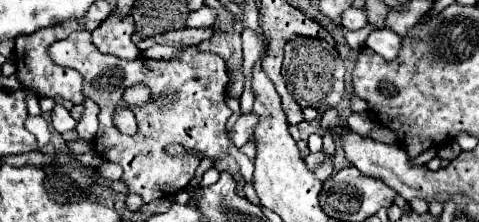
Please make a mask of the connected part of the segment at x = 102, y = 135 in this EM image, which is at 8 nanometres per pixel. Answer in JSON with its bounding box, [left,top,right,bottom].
[50,31,232,203]

